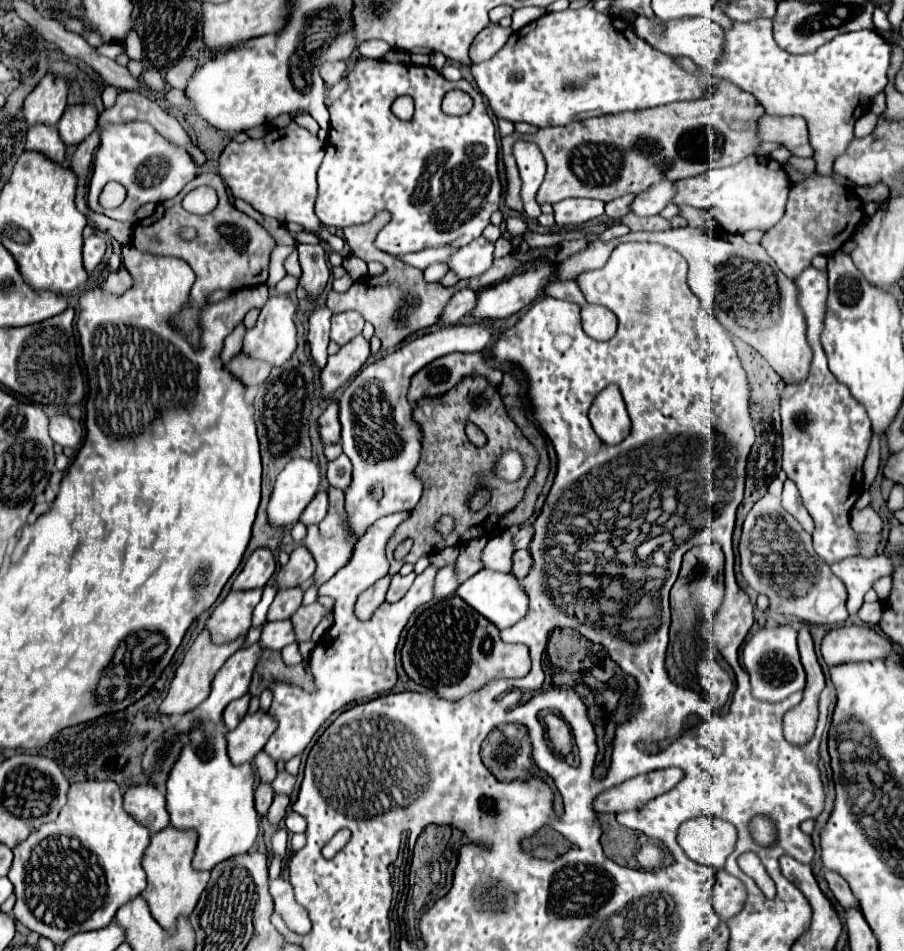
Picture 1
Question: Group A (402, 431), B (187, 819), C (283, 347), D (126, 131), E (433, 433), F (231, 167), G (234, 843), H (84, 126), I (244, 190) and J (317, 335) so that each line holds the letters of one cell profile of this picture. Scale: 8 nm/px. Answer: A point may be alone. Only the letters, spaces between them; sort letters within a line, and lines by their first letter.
A
B G
C
D
E
F I
H
J

